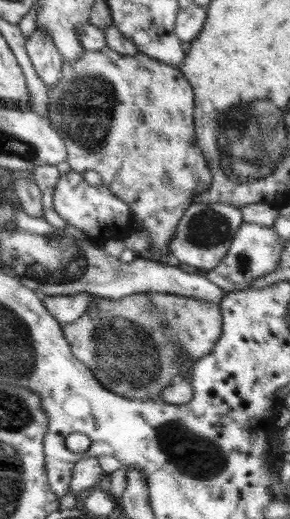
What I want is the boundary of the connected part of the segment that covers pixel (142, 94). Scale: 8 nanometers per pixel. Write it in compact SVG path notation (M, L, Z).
M106 46L96 51L84 50L84 52L82 52L78 58L72 60L72 62L63 62L62 74L60 74L60 78L56 80L56 84L54 84L48 92L49 109L46 118L50 121L52 129L54 129L54 131L60 135L62 141L65 142L66 151L68 151L67 161L70 164L71 171L82 174L84 171L96 171L96 173L100 175L102 186L105 186L105 189L109 190L115 197L124 201L124 203L128 205L134 219L138 219L142 222L142 227L144 231L148 233L148 241L150 241L150 247L152 247L145 256L156 262L164 261L164 259L166 259L165 256L170 253L170 240L176 236L177 231L175 230L178 228L179 222L187 211L187 208L195 203L196 198L208 192L210 186L214 184L204 154L196 141L193 117L195 97L193 91L194 89L192 89L189 81L182 75L182 72L178 68L156 60L140 51L131 56L122 55Z

